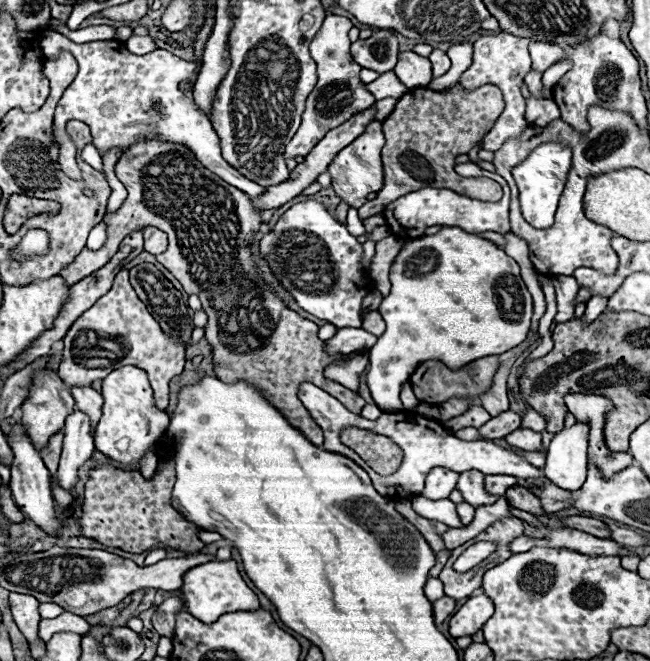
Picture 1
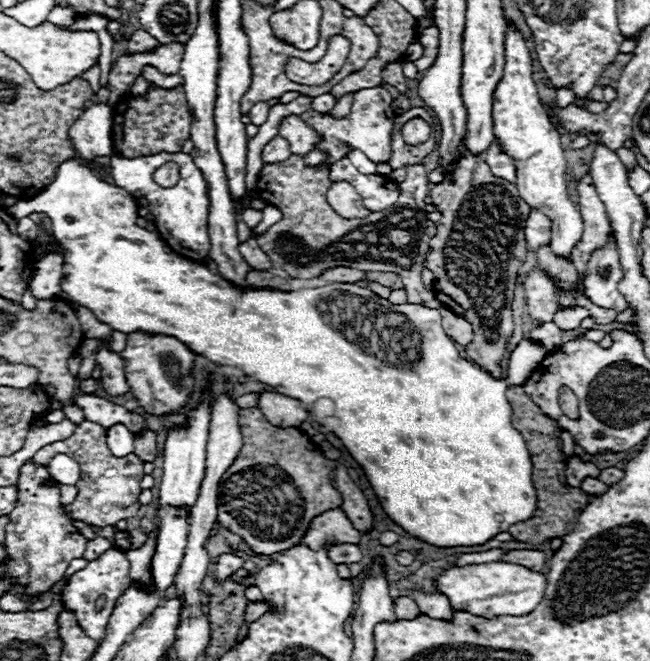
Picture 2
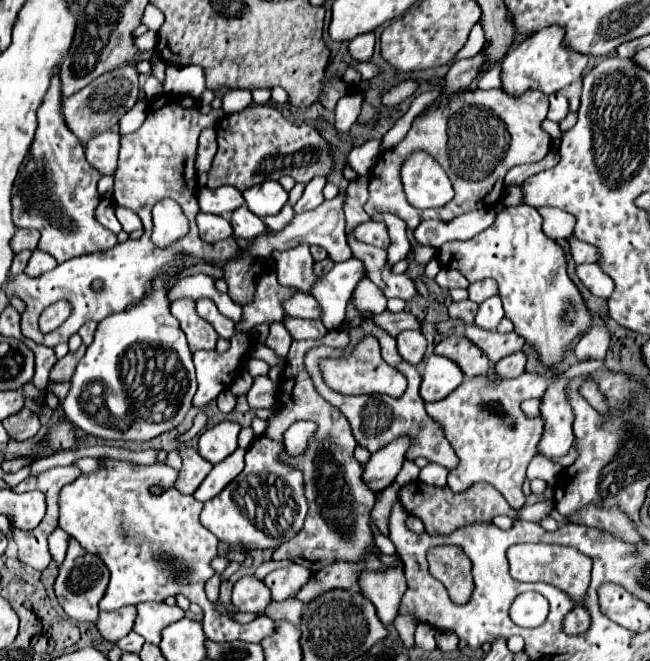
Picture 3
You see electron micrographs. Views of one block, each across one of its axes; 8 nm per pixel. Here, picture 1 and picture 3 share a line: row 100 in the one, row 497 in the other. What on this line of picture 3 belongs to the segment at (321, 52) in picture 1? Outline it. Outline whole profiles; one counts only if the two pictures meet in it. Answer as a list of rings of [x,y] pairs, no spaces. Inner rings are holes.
[[[328,330],[326,336],[322,336],[320,340],[292,342],[290,352],[286,356],[284,372],[280,378],[278,410],[266,420],[268,428],[264,436],[280,444],[284,444],[282,434],[292,422],[310,420],[310,422],[316,422],[318,426],[304,454],[294,458],[284,450],[278,456],[282,464],[302,470],[306,500],[310,510],[298,536],[280,544],[280,548],[276,548],[272,558],[302,562],[312,572],[318,572],[324,564],[332,564],[332,560],[366,560],[366,570],[380,570],[384,568],[384,564],[376,560],[376,552],[372,552],[374,542],[372,542],[372,530],[370,530],[370,512],[374,508],[376,496],[368,490],[368,486],[364,486],[360,478],[362,466],[356,462],[352,454],[356,448],[356,440],[350,432],[350,424],[338,408],[334,408],[320,394],[316,394],[308,372],[304,372],[306,352],[310,350],[310,346],[320,346],[320,344],[344,348],[348,346],[348,334],[344,330]]]

